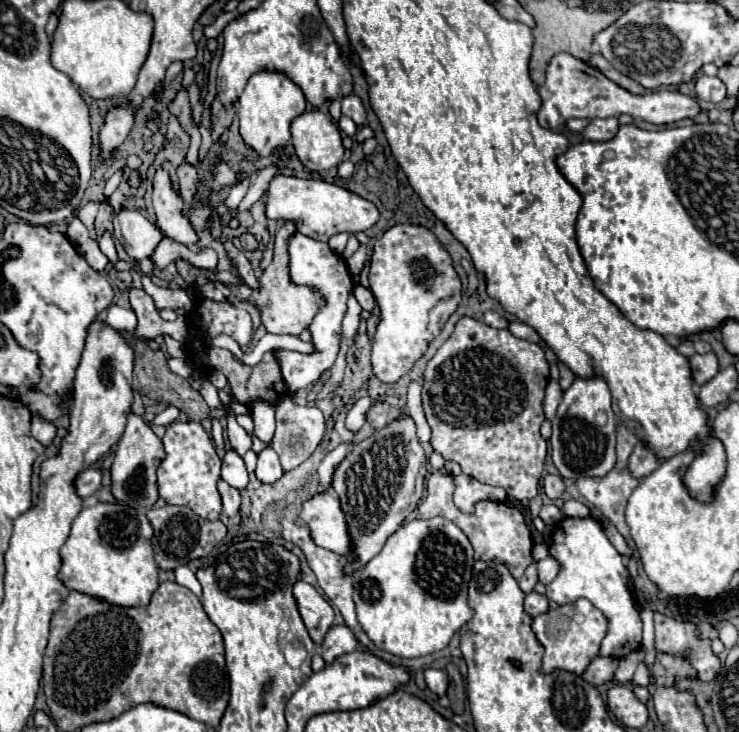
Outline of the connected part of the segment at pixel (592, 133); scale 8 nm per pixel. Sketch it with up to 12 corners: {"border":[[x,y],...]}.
{"border":[[594,118],[584,140],[606,142],[618,132],[618,118]]}

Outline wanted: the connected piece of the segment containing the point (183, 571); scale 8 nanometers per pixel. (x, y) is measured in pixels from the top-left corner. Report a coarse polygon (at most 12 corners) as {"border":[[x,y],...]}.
{"border":[[188,566],[174,570],[176,582],[192,590],[198,598],[202,586]]}

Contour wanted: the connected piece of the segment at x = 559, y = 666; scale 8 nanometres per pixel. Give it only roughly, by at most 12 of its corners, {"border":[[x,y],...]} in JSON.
{"border":[[588,600],[532,618],[542,672],[582,674],[608,622]]}

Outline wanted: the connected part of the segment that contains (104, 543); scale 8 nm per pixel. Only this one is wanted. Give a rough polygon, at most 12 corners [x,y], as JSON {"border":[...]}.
{"border":[[120,502],[84,508],[58,578],[120,608],[158,588],[152,526]]}

